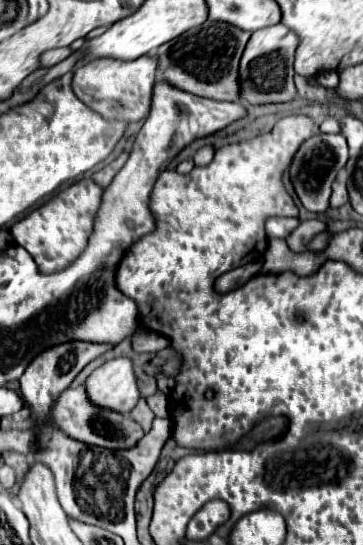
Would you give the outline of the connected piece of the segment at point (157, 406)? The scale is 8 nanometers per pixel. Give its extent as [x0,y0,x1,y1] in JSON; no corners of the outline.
[146,390,170,417]

